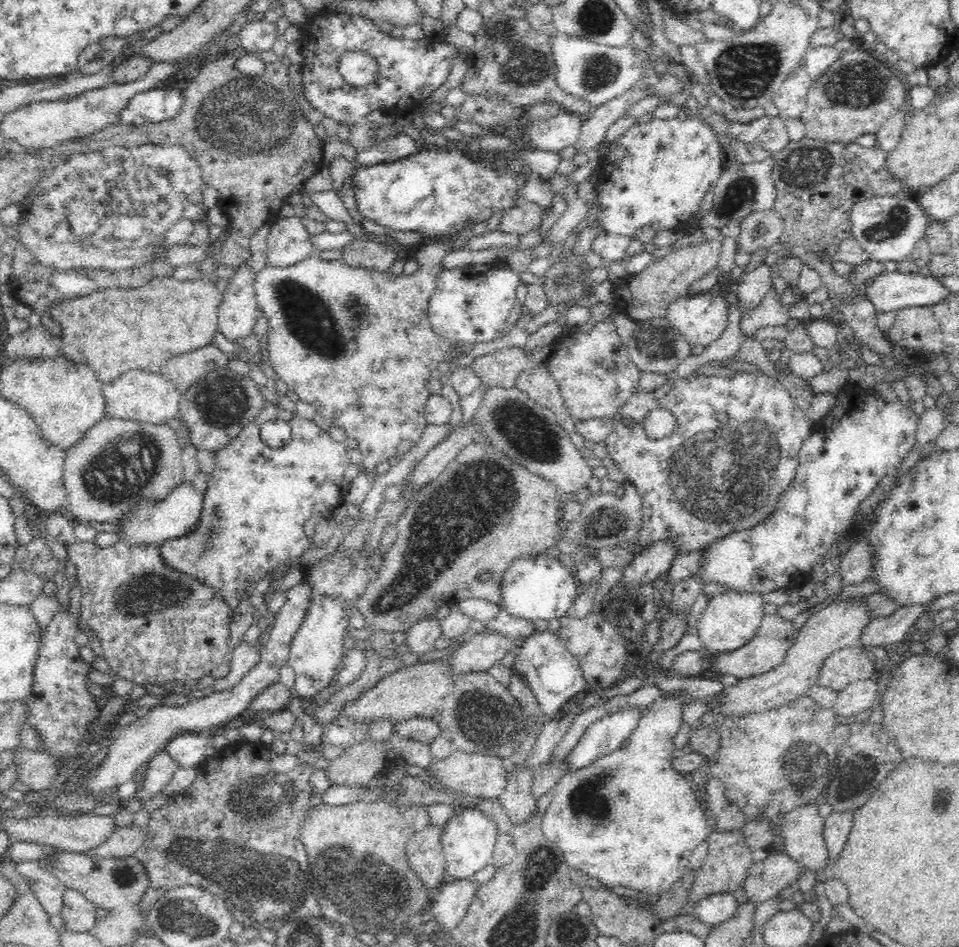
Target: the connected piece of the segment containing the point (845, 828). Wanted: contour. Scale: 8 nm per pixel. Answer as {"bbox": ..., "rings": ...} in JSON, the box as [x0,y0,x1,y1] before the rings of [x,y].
{"bbox":[823,811,853,865],"rings":[[[833,811],[825,818],[823,837],[828,849],[828,865],[834,864],[845,847],[852,826],[853,811]]]}

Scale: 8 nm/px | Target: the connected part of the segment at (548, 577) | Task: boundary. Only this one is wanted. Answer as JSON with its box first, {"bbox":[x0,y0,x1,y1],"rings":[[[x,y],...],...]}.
{"bbox":[500,554,580,620],"rings":[[[548,554],[528,556],[528,558],[516,558],[506,574],[502,576],[500,608],[506,610],[512,616],[519,616],[528,620],[560,619],[577,597],[580,588],[573,576],[571,569],[566,568],[557,558]]]}

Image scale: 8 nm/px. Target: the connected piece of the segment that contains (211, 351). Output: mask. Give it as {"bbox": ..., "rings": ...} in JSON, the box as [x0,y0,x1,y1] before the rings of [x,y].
{"bbox":[160,344,228,394],"rings":[[[215,344],[194,349],[188,354],[170,358],[160,374],[170,378],[180,394],[184,394],[206,372],[228,364],[227,353],[218,349]]]}

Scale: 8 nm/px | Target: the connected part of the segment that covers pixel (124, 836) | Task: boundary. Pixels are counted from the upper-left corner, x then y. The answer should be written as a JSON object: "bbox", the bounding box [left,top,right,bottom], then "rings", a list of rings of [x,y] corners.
{"bbox":[85,824,146,858],"rings":[[[134,824],[118,827],[107,841],[85,852],[90,858],[124,858],[133,856],[146,840],[145,828],[136,827]]]}

